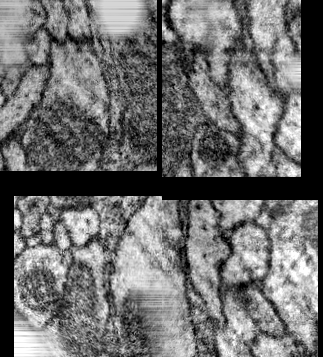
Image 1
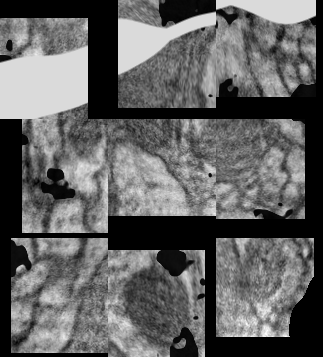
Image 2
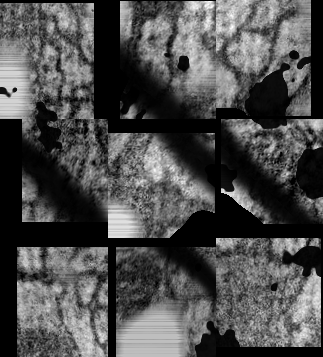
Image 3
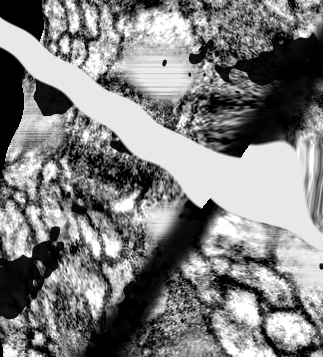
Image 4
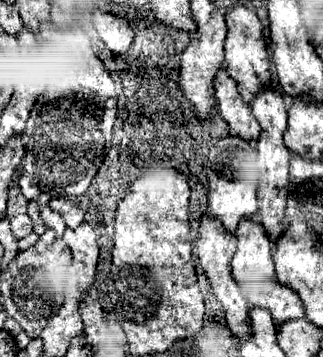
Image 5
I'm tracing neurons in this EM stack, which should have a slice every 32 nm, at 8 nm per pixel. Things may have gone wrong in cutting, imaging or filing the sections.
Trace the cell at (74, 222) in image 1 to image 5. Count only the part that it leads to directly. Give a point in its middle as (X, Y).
(73, 217)

